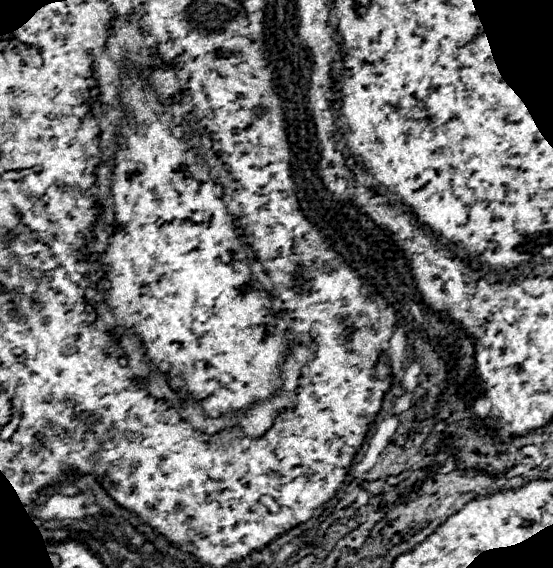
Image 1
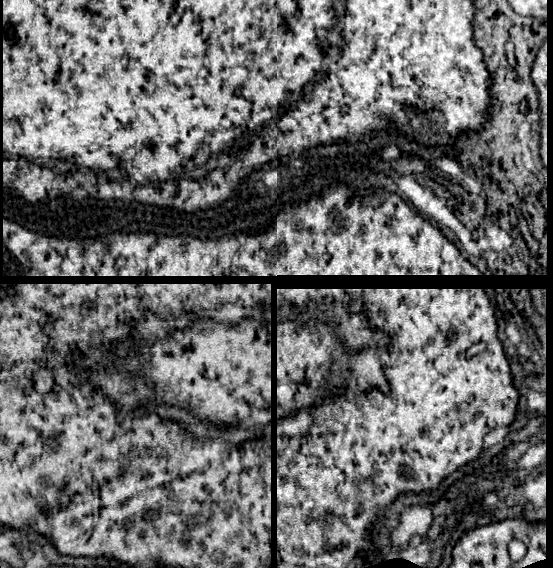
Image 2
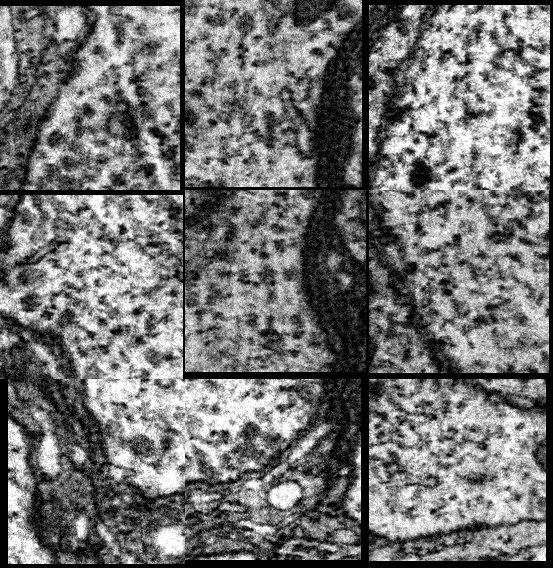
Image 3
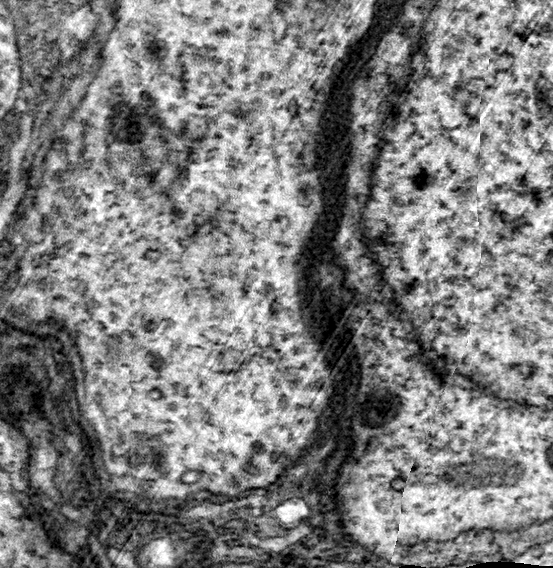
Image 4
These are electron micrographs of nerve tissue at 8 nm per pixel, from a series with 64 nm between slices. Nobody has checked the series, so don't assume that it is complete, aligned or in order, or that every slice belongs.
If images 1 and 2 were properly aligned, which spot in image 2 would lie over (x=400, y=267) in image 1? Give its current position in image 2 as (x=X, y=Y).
(x=286, y=151)

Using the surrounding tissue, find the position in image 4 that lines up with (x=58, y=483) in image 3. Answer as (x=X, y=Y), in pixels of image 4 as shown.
(x=49, y=497)

